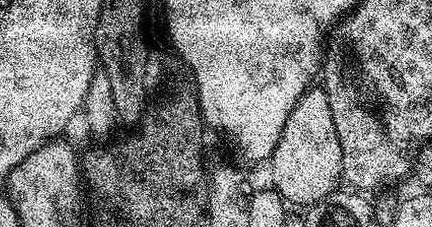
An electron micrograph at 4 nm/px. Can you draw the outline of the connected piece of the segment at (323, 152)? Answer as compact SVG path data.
M311 88L302 95L301 100L292 108L280 140L268 159L273 189L285 198L287 203L294 202L298 208L309 208L329 198L339 189L342 182L342 153L340 136L336 136L336 124L332 124L332 108L328 108L328 96L321 88Z

